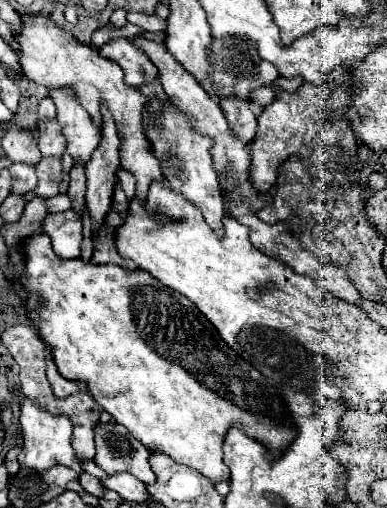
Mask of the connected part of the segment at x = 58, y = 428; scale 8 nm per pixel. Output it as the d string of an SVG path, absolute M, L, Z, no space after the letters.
M25 399L21 405L21 429L25 439L25 449L19 453L19 463L23 469L45 471L53 465L65 465L80 475L83 470L75 458L75 451L71 447L71 431L73 423L67 415L53 415L45 411L35 399Z

